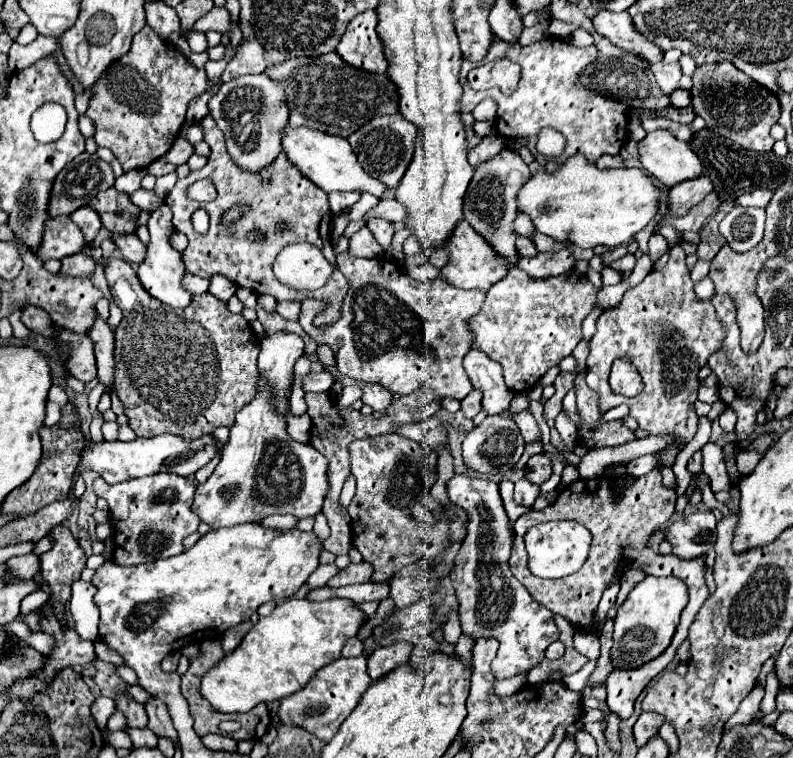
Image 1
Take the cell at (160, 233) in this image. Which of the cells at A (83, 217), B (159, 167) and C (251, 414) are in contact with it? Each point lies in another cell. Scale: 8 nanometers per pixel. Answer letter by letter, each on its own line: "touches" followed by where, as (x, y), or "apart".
A: apart
B: apart
C: apart

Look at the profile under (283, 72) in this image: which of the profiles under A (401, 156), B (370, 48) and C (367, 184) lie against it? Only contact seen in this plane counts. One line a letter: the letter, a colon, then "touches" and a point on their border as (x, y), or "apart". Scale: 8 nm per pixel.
A: touches (371, 119)
B: touches (356, 66)
C: touches (317, 130)

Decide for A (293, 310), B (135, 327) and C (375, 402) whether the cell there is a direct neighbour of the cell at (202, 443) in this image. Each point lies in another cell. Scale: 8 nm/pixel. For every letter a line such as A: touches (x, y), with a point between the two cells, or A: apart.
A: apart
B: touches (175, 434)
C: apart

